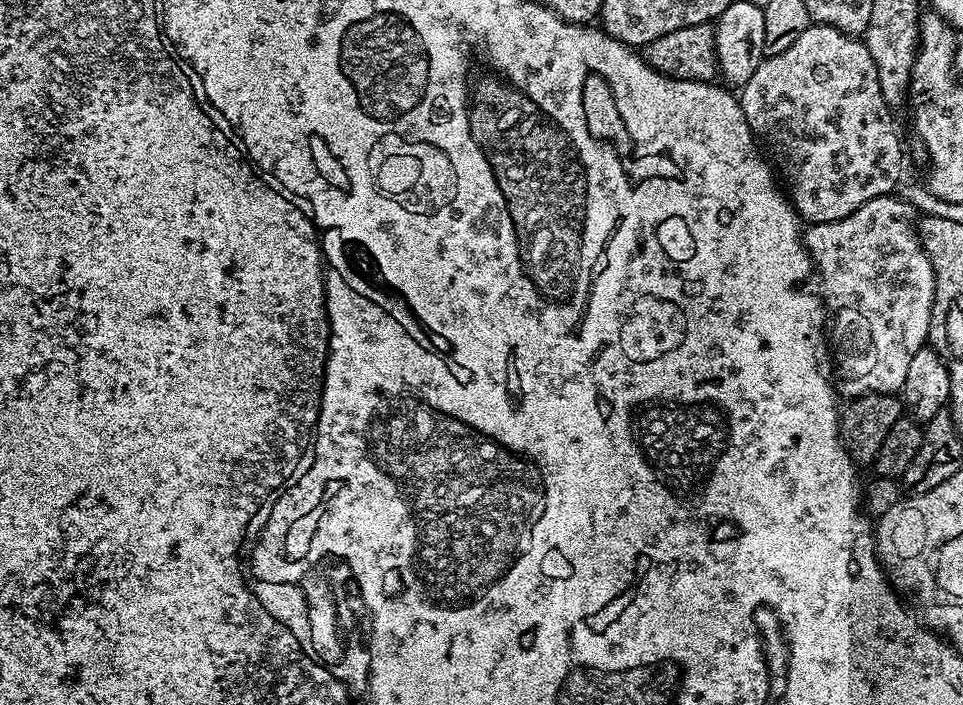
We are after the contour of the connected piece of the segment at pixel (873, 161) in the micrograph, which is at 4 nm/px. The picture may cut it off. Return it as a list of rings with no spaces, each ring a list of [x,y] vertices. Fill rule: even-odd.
[[[813,22],[806,30],[802,30],[801,36],[788,49],[782,50],[782,54],[764,57],[758,70],[754,70],[754,74],[750,74],[750,78],[739,89],[738,99],[742,106],[742,114],[746,114],[746,122],[753,136],[765,149],[768,147],[776,151],[775,171],[784,172],[783,183],[786,185],[786,195],[792,201],[792,207],[796,209],[801,221],[814,225],[841,220],[854,214],[858,206],[897,191],[896,183],[900,180],[900,167],[904,164],[904,148],[900,145],[900,136],[896,133],[895,122],[892,121],[893,109],[889,108],[886,98],[882,98],[882,86],[878,82],[878,66],[874,66],[874,58],[870,58],[870,50],[865,46],[863,39],[847,36],[845,32],[840,32],[836,28]]]

